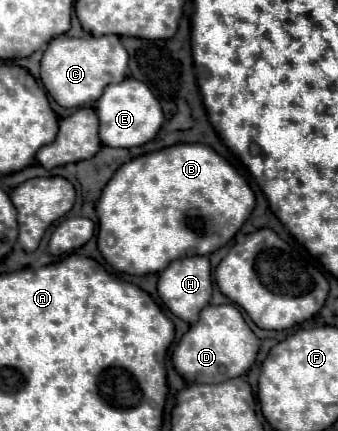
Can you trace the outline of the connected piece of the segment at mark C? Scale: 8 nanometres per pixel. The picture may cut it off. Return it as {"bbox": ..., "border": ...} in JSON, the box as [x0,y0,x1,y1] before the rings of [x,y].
{"bbox":[41,34,127,108],"border":[[[63,34],[49,42],[41,58],[41,80],[53,100],[63,108],[87,106],[103,94],[107,84],[121,82],[123,78],[127,78],[127,50],[115,34],[99,38],[71,38]]]}

